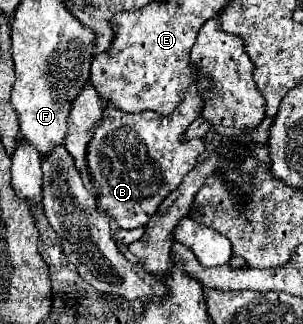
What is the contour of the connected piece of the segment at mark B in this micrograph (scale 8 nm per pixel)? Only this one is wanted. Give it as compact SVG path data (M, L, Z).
M193 63L189 67L193 81L171 115L159 115L153 111L125 113L107 103L101 119L91 129L85 161L91 181L97 185L97 211L113 219L121 229L145 227L159 209L161 201L181 185L209 145L205 139L185 137L187 127L205 107L205 95L199 93L203 73L199 73L199 67Z

